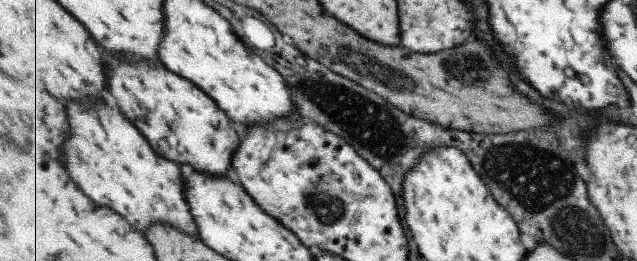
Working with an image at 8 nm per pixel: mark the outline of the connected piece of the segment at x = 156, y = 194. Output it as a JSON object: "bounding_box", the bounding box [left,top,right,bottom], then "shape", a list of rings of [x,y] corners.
{"bounding_box":[62,99,200,237],"shape":[[[101,99],[97,105],[75,101],[65,105],[71,133],[62,147],[62,160],[85,194],[101,206],[125,214],[141,232],[147,232],[153,223],[169,223],[200,237],[185,196],[180,163],[154,150],[143,131],[110,99]]]}

